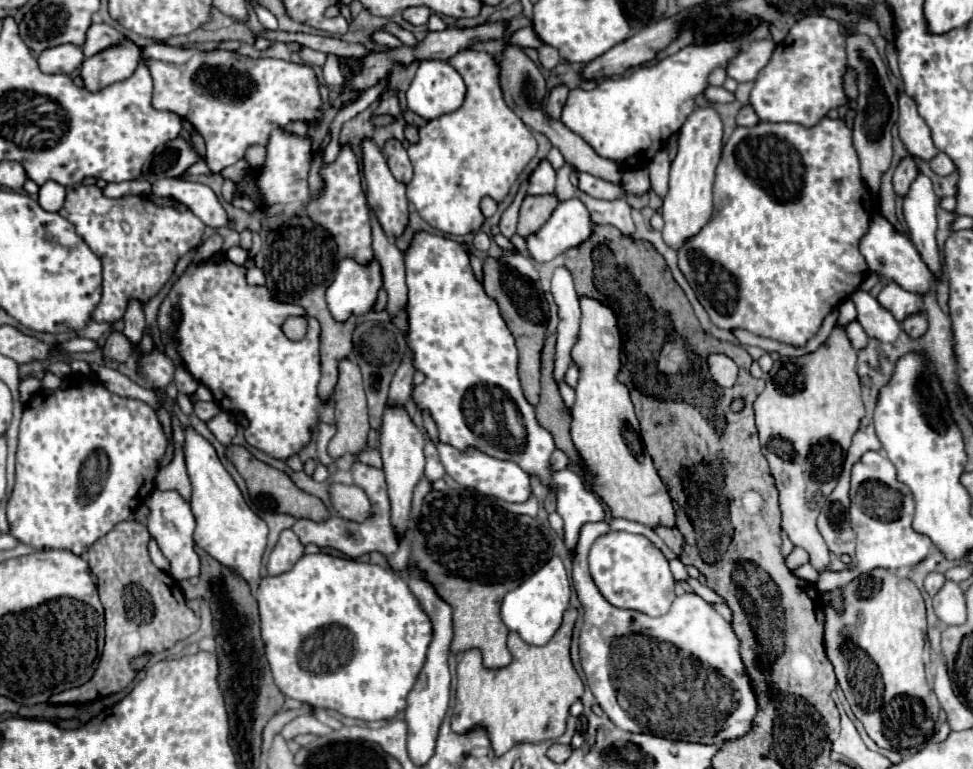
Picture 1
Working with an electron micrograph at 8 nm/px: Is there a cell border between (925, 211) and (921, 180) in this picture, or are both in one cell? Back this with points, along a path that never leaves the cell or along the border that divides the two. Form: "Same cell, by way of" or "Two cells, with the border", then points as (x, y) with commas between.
Same cell, by way of (921, 196)

